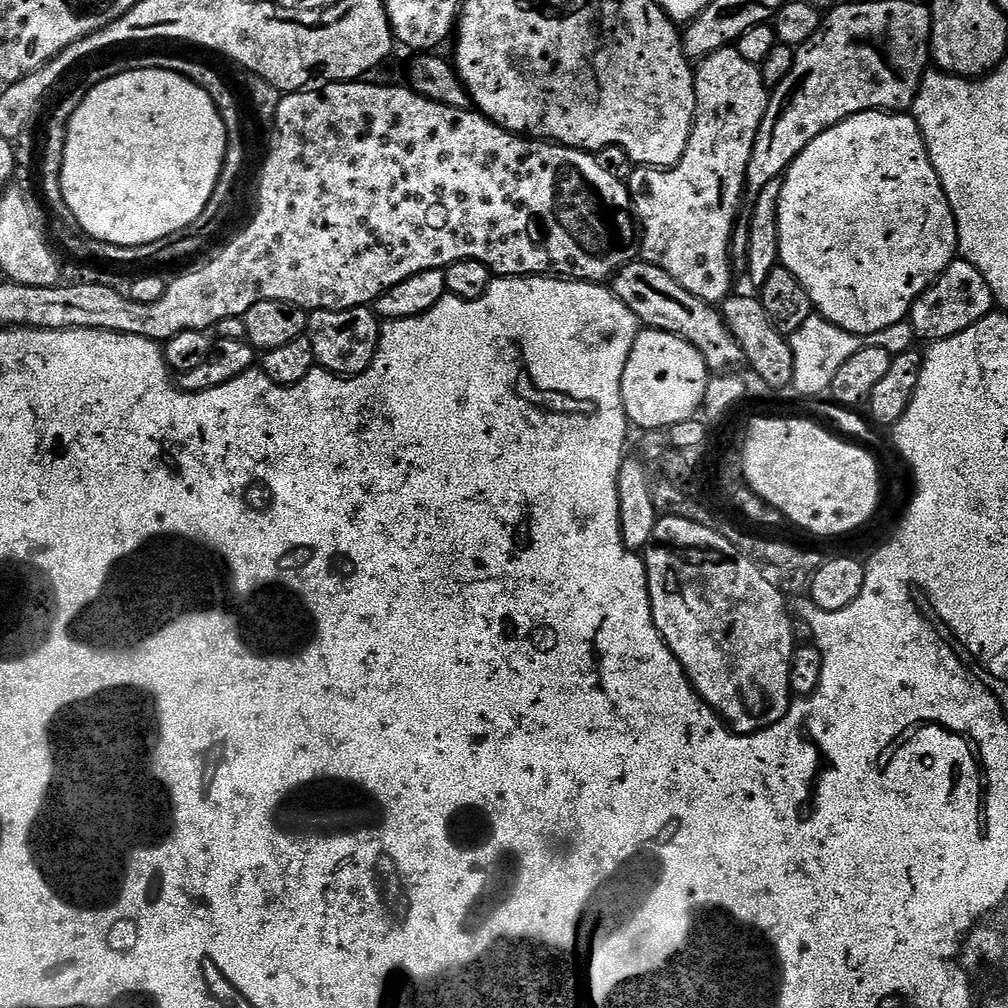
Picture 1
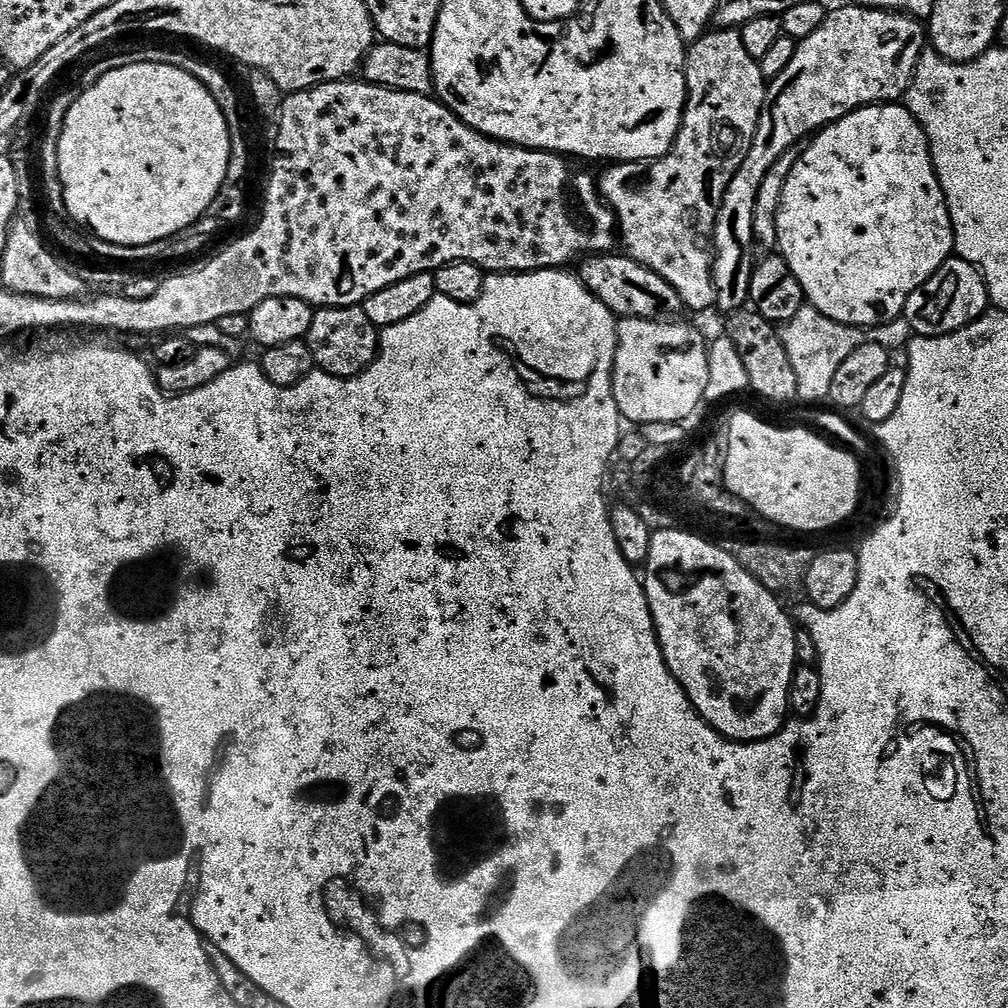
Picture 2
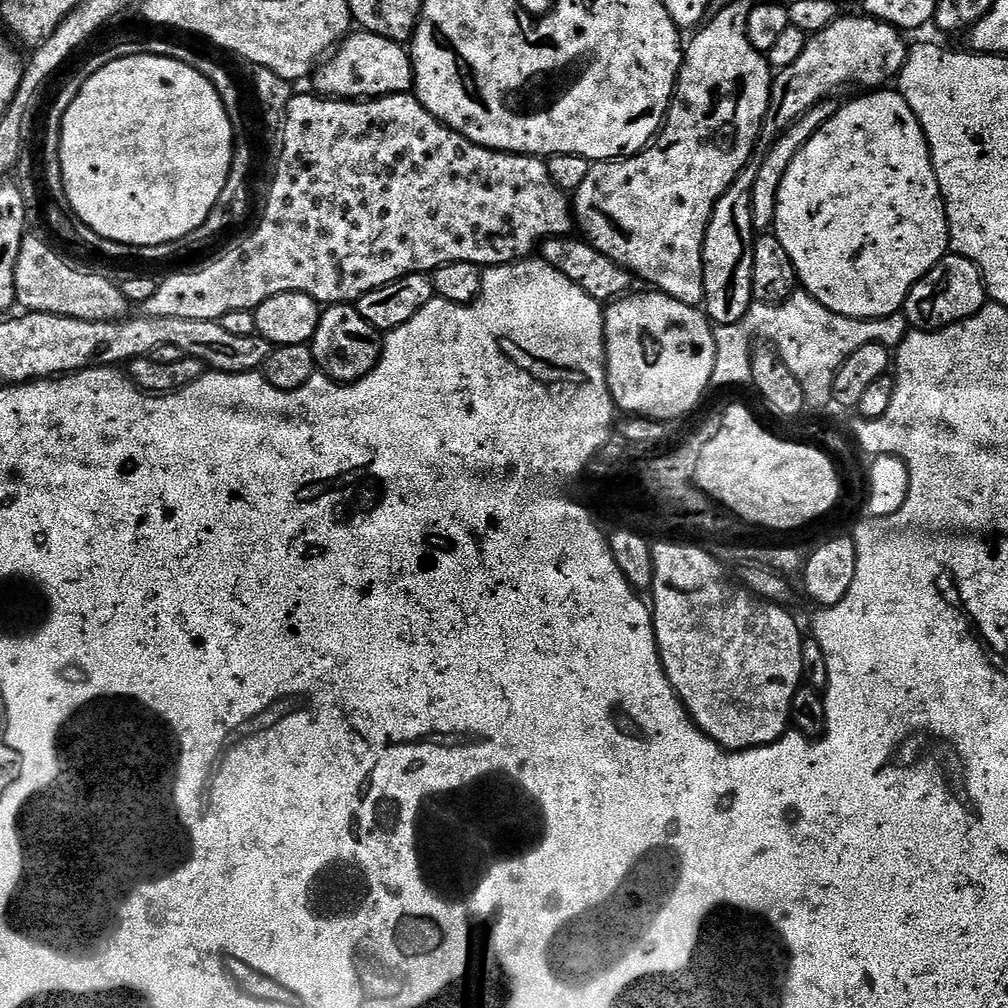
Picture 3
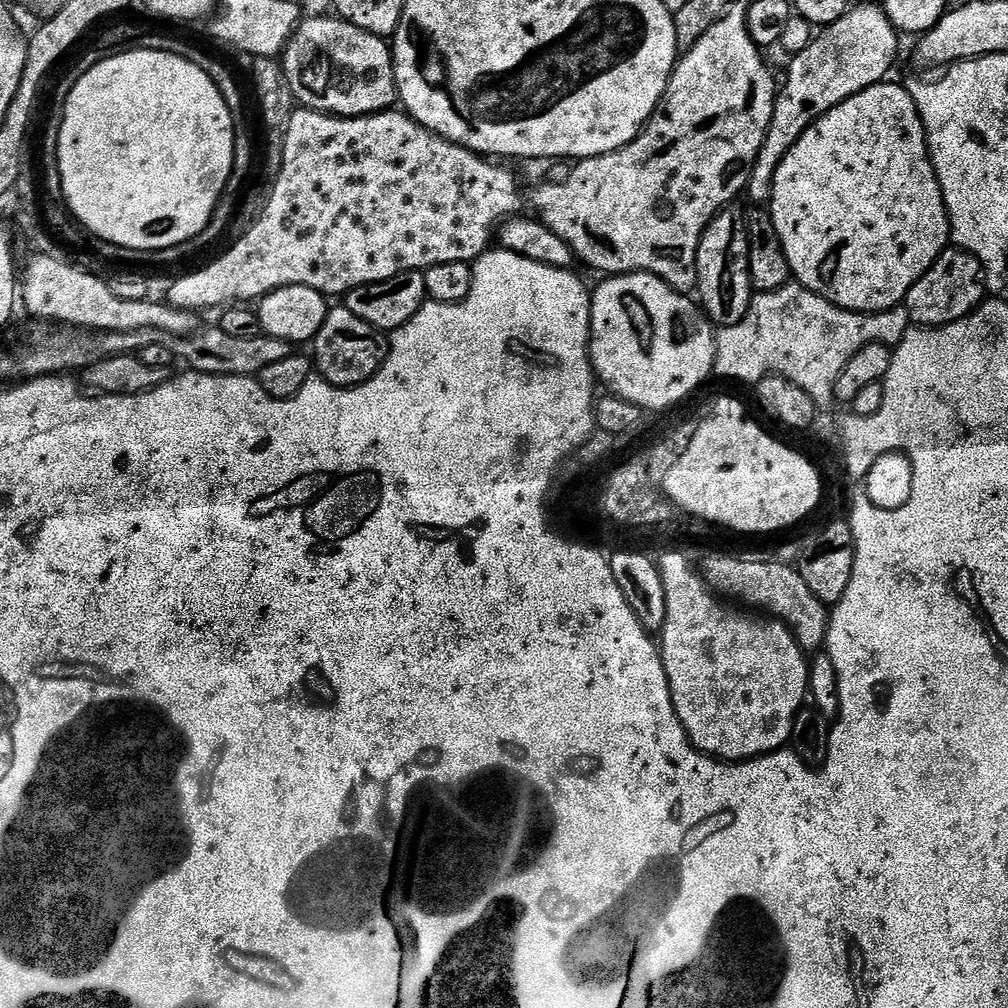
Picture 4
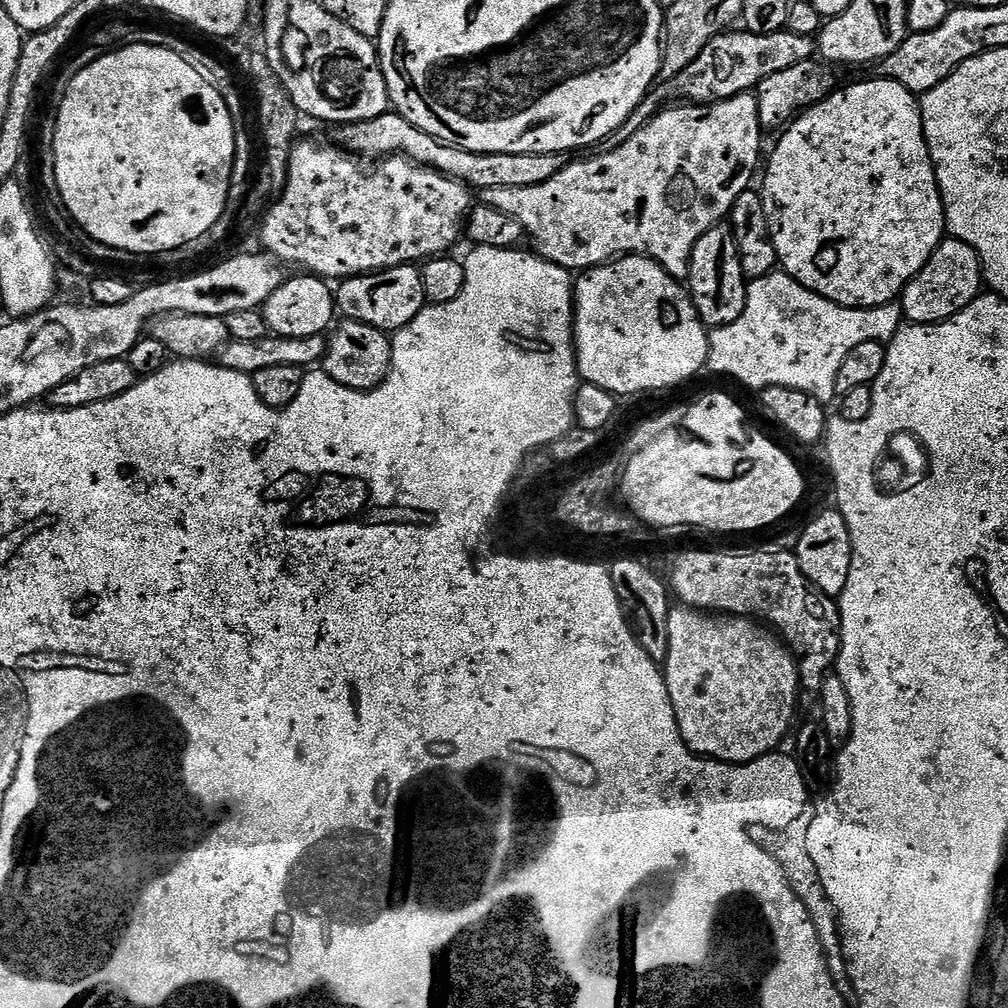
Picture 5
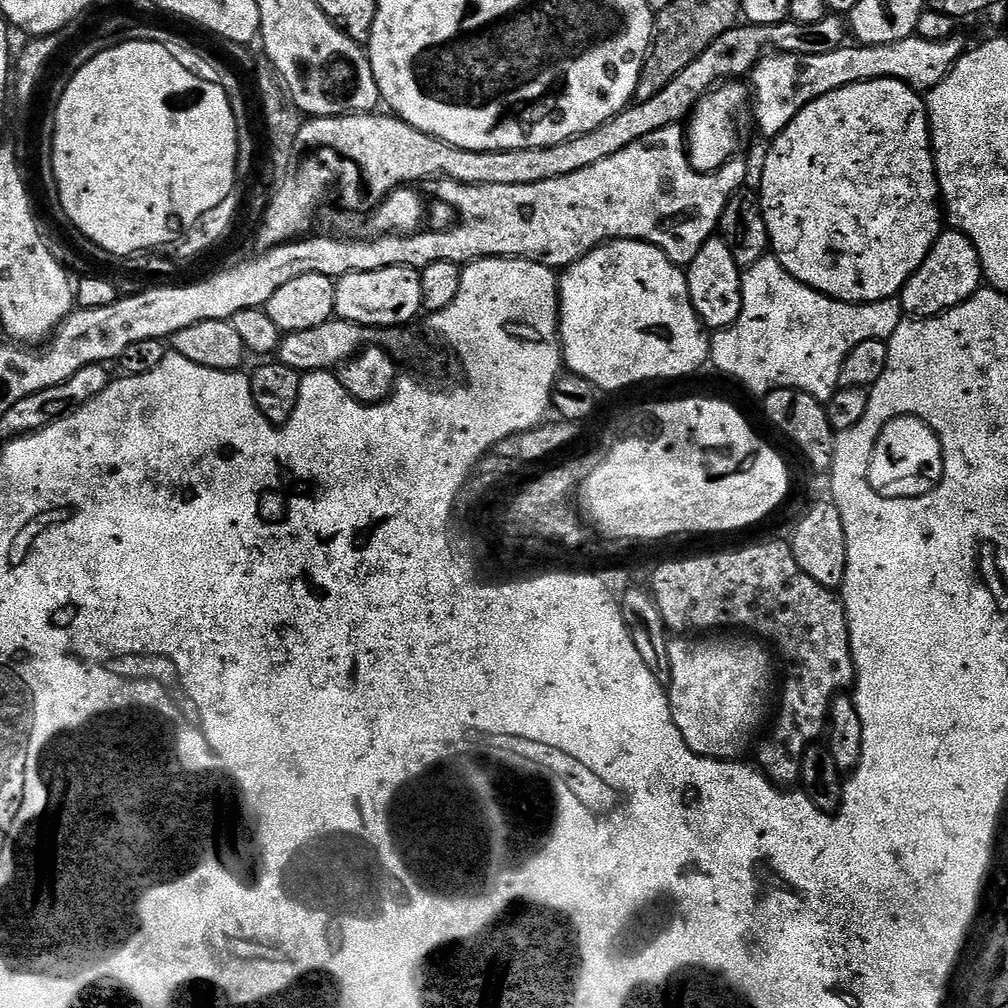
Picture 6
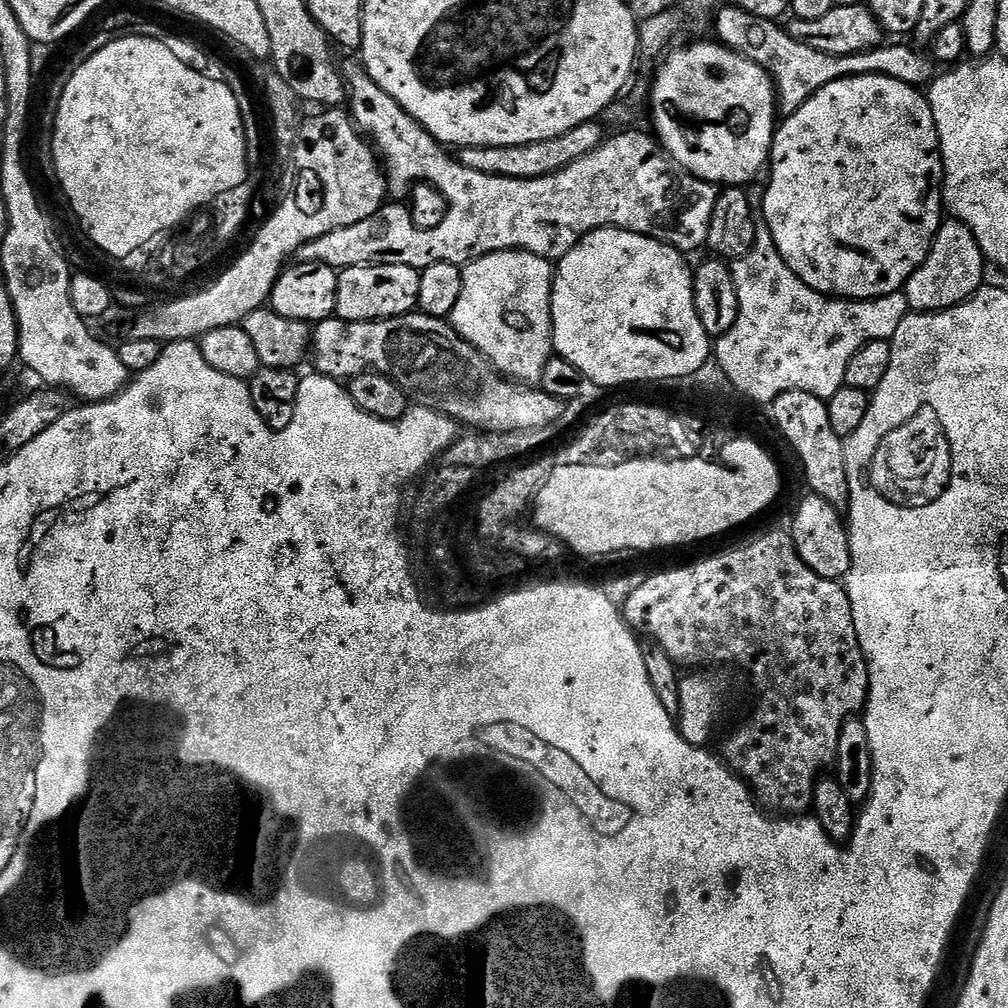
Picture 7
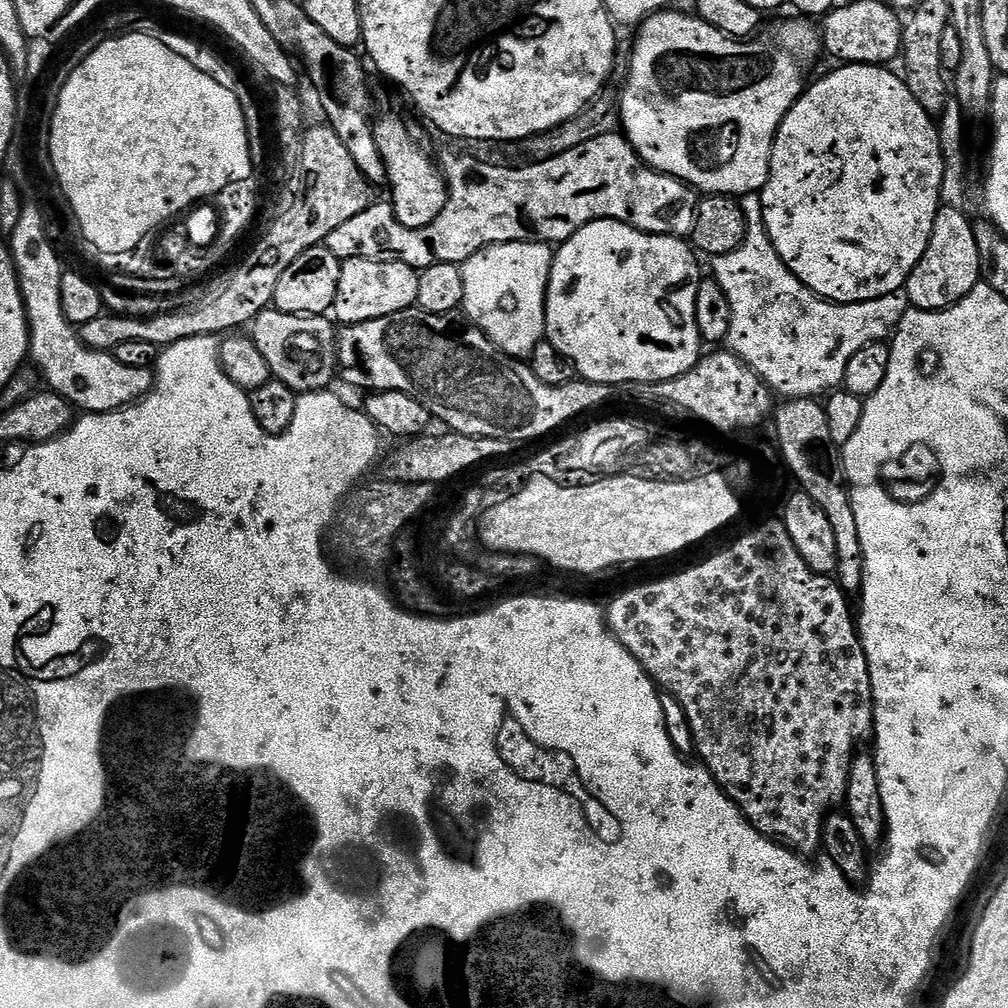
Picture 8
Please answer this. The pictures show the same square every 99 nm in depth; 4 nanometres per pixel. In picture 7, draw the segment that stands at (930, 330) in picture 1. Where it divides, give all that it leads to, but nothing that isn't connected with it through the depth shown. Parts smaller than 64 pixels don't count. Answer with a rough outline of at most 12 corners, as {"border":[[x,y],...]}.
{"border":[[945,219],[902,291],[909,309],[944,312],[985,283],[965,224]]}

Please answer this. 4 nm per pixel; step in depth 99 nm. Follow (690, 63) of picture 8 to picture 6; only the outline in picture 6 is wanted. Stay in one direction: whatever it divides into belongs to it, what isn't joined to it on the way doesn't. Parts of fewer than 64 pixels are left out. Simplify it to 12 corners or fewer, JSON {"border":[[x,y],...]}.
{"border":[[724,82],[692,110],[688,159],[716,172],[737,155],[736,123],[750,108],[740,82]]}

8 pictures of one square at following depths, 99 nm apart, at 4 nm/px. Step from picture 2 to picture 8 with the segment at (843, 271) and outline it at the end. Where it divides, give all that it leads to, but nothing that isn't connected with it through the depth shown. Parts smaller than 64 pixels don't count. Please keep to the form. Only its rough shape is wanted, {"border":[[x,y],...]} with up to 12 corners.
{"border":[[888,66],[809,83],[759,193],[833,304],[901,291],[940,129]]}

